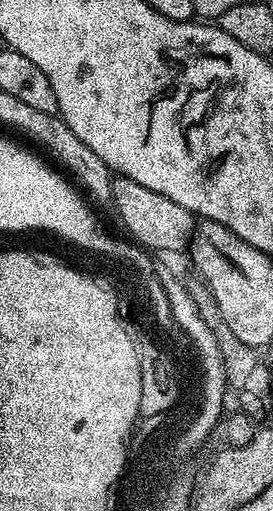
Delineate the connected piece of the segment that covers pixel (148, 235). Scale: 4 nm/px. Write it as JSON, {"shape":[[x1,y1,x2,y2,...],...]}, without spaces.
{"shape":[[114,176,111,181,112,205,122,227,134,237,132,240,142,250,153,253,158,250,188,250,195,232,195,218,187,207,179,207,179,203,167,199,167,195,142,187,135,183,135,179]]}

